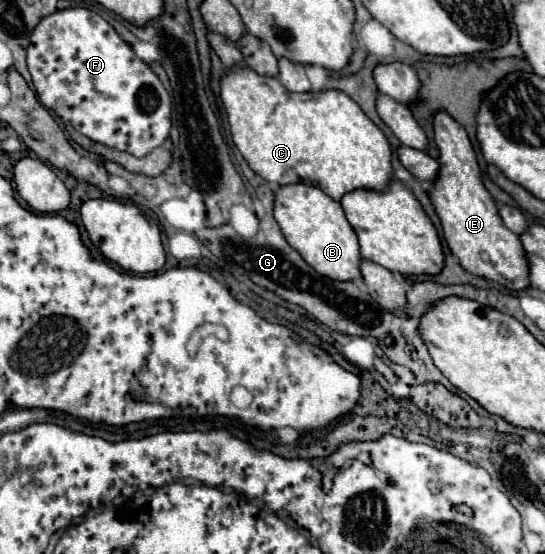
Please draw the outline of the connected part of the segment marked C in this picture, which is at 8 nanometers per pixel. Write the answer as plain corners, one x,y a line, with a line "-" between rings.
233,65
219,81
221,101
227,111
231,139
239,153
245,157
249,167
273,185
287,185
297,181
309,181
311,185
323,189
331,199
339,201
345,193
363,187
363,189
385,189
391,179
391,147
381,129
357,107
349,95
337,89
291,93
269,75
257,75
249,67

